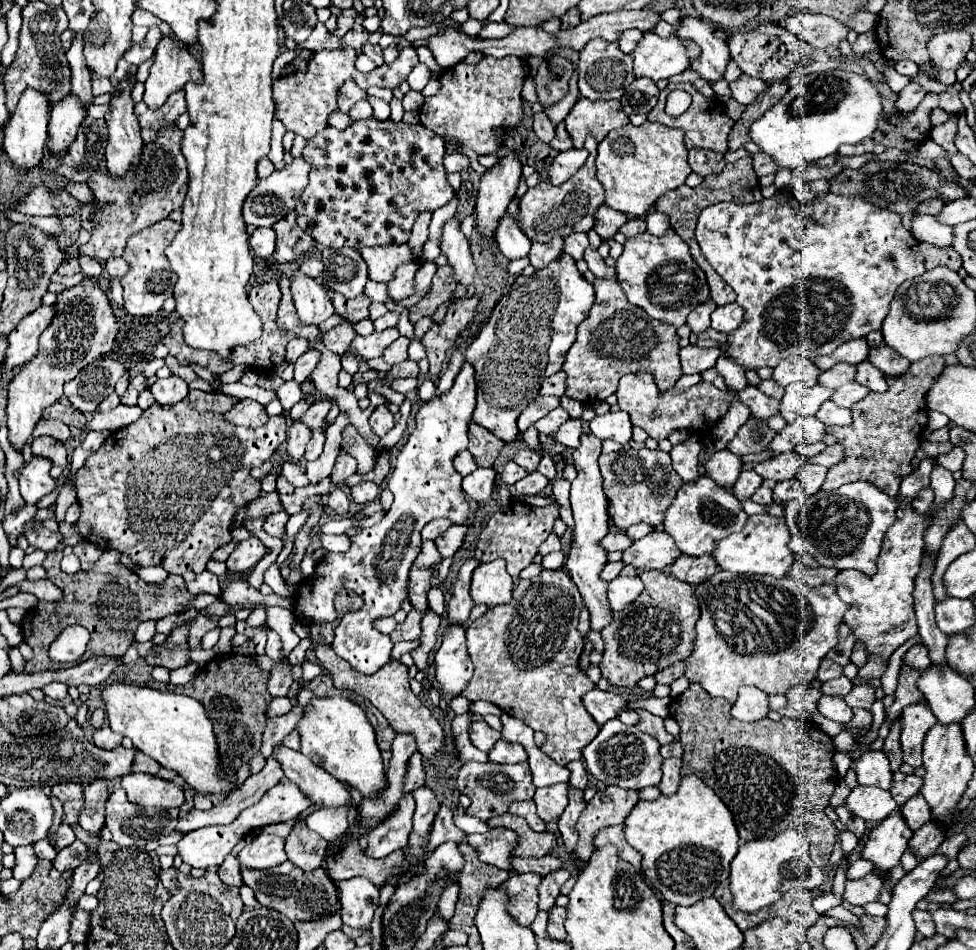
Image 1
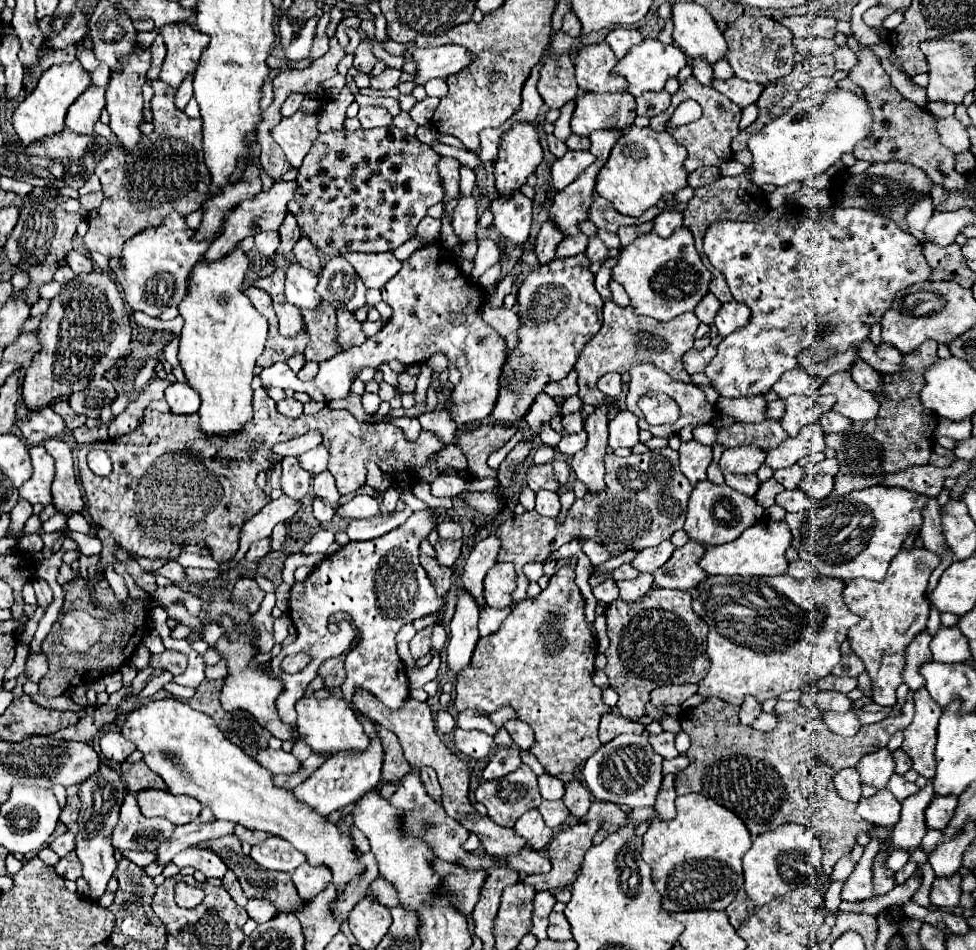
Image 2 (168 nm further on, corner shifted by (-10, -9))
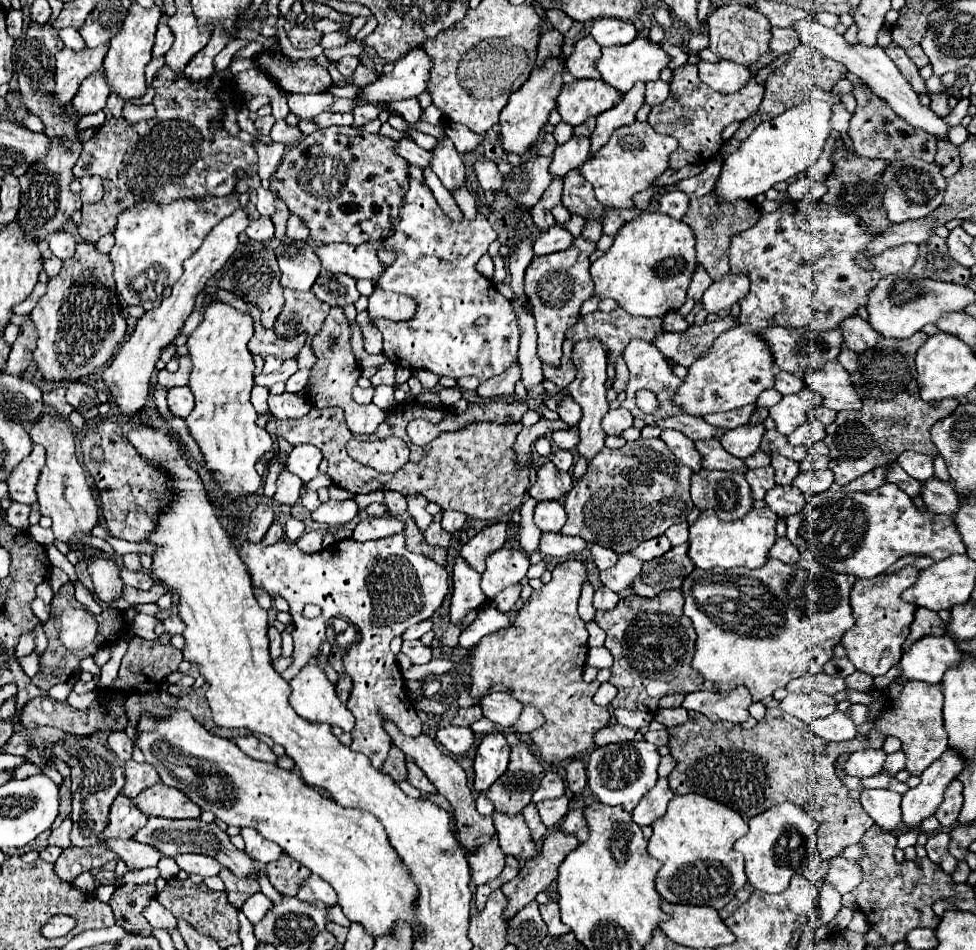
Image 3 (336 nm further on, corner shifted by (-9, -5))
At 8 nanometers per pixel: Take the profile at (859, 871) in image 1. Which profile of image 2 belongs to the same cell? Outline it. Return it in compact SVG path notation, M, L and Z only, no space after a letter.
M892 851L892 853L888 855L888 859L886 859L886 867L896 873L896 871L900 871L900 869L908 863L908 857L910 857L910 855L904 853L904 851Z

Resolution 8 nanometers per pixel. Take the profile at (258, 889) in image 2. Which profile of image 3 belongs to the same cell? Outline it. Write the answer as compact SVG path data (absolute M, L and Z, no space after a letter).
M149 817L147 825L143 829L139 829L139 833L135 833L135 837L131 837L131 839L133 841L139 841L139 843L145 843L145 845L153 845L165 857L175 857L175 845L177 845L177 851L179 853L199 853L199 855L213 857L223 867L231 869L233 875L237 875L237 877L253 877L257 873L255 861L251 861L251 857L247 857L247 853L235 849L231 845L229 835L225 831L221 831L215 823L205 823L201 819L163 819L163 817Z

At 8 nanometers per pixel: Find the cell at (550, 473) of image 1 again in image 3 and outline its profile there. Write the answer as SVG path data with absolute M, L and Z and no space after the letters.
M555 451L553 455L551 455L551 461L555 463L555 467L559 469L559 471L569 471L571 467L573 467L573 463L575 463L575 455L573 455L573 451Z

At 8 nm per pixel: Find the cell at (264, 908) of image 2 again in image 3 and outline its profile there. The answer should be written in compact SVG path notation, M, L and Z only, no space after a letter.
M259 891L259 893L251 895L251 897L245 901L245 905L243 905L241 909L243 909L243 913L247 915L247 919L255 923L255 921L263 919L263 913L267 913L271 905L273 905L273 903Z

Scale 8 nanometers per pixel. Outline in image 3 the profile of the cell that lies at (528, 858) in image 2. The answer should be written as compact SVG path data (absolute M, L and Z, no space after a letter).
M493 811L491 817L493 817L495 829L497 829L499 845L507 855L513 855L519 859L535 857L537 849L535 849L535 843L529 835L529 829L527 829L521 813L517 813L515 817L507 817L505 813Z

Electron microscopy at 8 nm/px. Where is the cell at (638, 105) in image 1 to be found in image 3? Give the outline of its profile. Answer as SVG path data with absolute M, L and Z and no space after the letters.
M661 79L647 83L645 103L649 103L649 105L661 105L667 97L669 97L669 83L665 83Z

